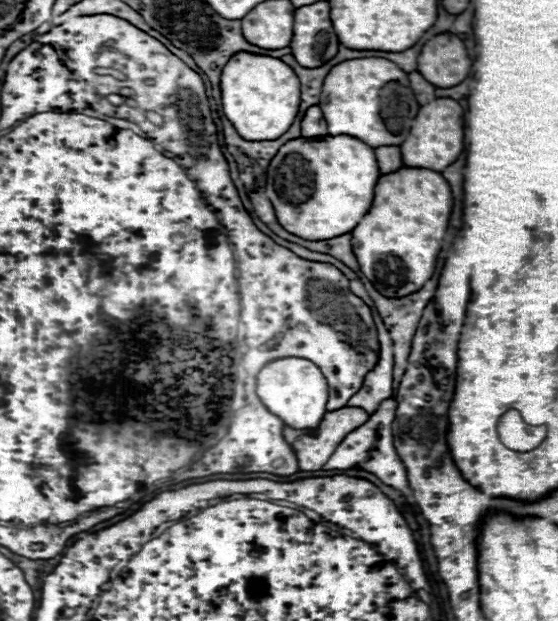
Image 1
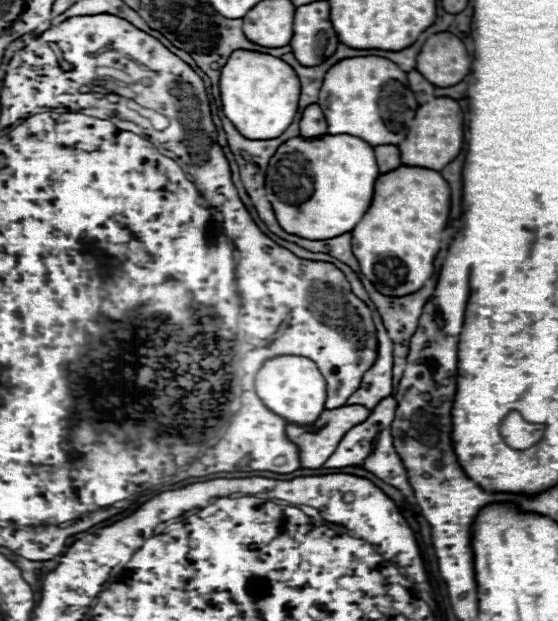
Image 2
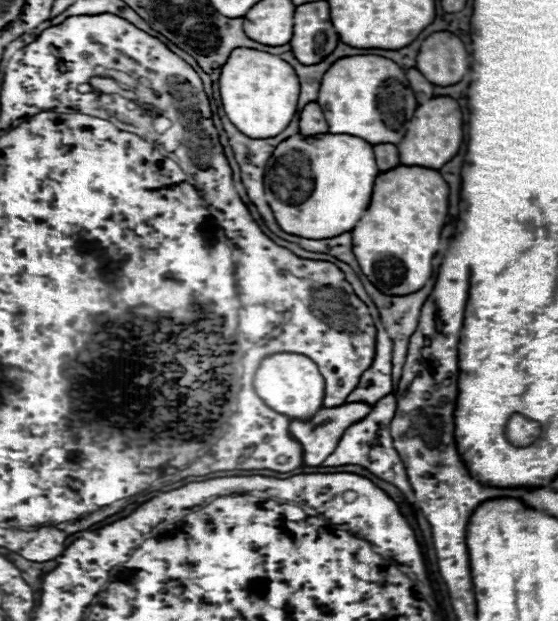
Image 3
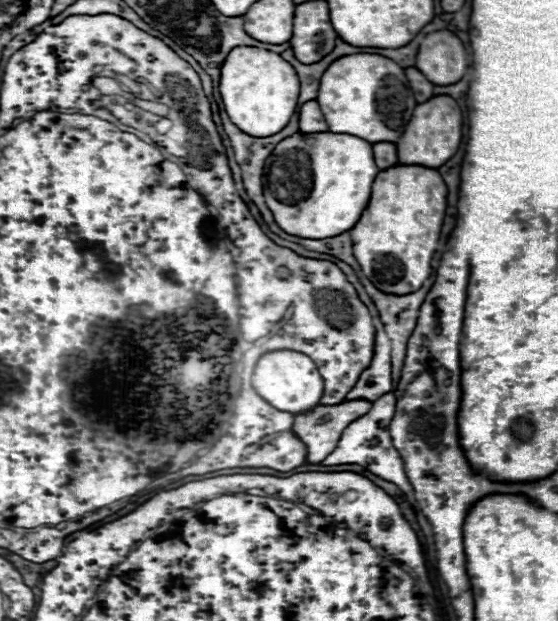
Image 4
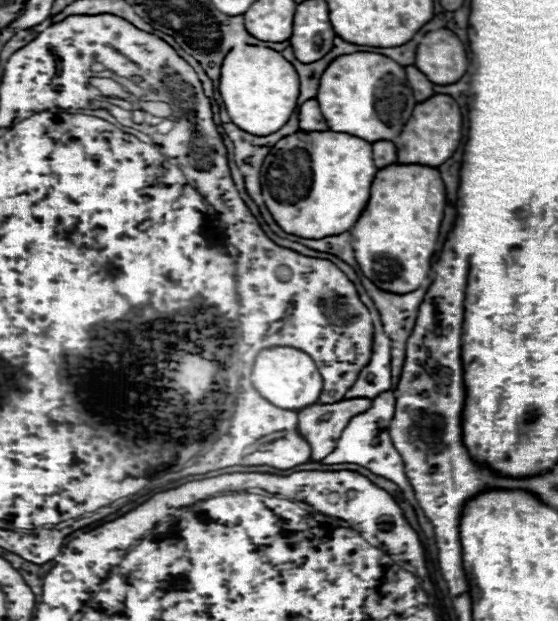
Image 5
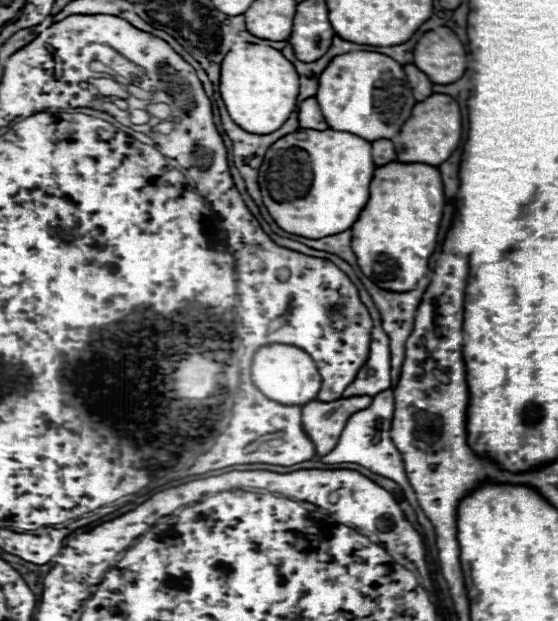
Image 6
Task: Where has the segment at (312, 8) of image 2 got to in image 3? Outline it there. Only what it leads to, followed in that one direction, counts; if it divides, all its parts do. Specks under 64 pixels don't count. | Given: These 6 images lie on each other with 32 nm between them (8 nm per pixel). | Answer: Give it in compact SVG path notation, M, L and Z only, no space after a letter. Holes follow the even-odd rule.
M308 2L296 6L296 26L292 36L292 52L296 60L304 66L322 62L334 52L338 44L338 34L330 22L328 2Z

